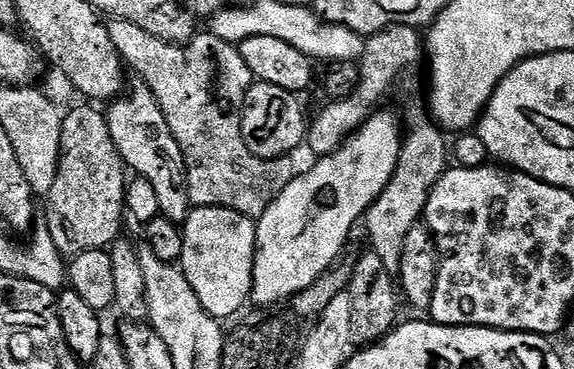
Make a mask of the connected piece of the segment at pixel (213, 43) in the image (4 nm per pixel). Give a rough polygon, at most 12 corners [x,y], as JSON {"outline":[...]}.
{"outline":[[108,20],[178,142],[189,205],[259,218],[309,161],[260,160],[254,77],[211,34]]}

